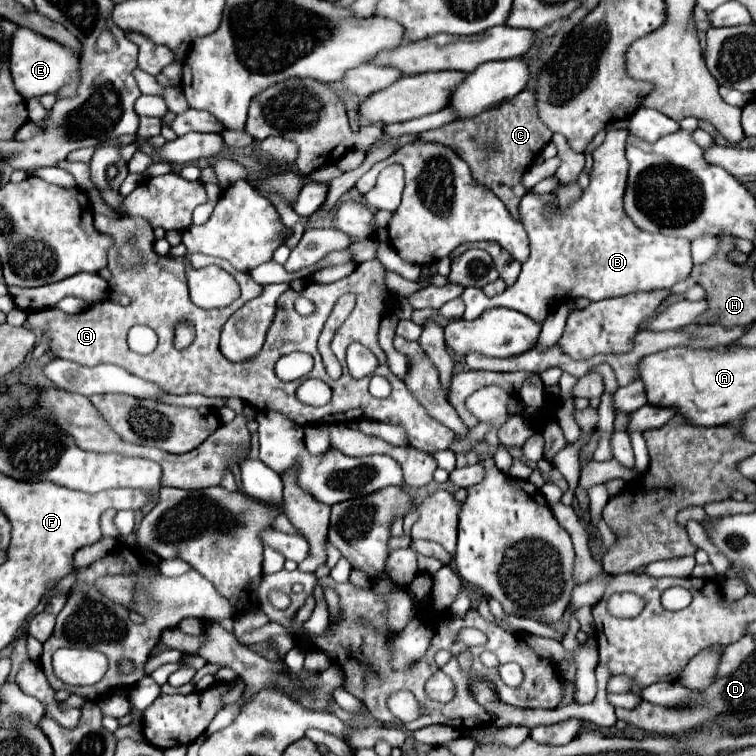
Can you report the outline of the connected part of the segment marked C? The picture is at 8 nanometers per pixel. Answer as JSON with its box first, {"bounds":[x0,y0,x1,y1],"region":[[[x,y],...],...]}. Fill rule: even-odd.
{"bounds":[419,90,553,208],"region":[[[529,90],[519,92],[511,100],[505,100],[503,104],[489,108],[481,112],[479,116],[467,118],[467,120],[455,120],[441,128],[421,132],[419,138],[425,142],[439,142],[449,148],[453,148],[469,166],[473,172],[473,178],[481,184],[485,184],[507,208],[517,208],[521,198],[525,196],[525,188],[521,186],[523,172],[533,164],[535,156],[541,154],[541,148],[551,140],[553,132],[539,120],[535,110],[535,94]],[[497,142],[501,152],[493,154],[485,150],[485,144]]]}

